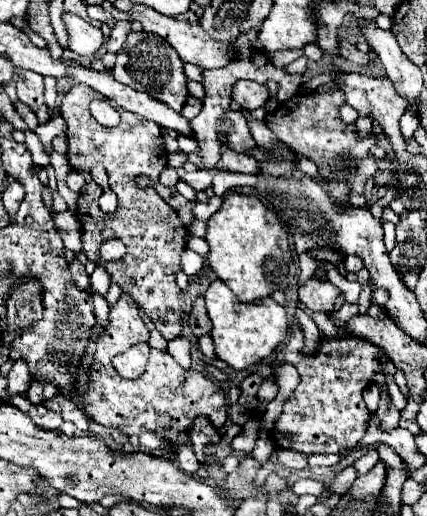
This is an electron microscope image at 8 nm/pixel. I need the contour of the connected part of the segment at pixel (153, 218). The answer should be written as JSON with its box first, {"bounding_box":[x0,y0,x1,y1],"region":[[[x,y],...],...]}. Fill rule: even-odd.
{"bounding_box":[61,84,189,340],"region":[[[75,84],[61,102],[61,116],[67,122],[67,158],[71,166],[85,176],[85,186],[77,202],[77,218],[83,230],[83,254],[87,256],[87,260],[99,262],[99,246],[113,238],[121,240],[127,248],[125,256],[121,260],[105,262],[103,268],[109,272],[111,282],[119,284],[121,290],[127,292],[145,310],[161,336],[165,340],[173,340],[181,334],[185,316],[185,302],[175,282],[175,272],[181,270],[181,254],[187,246],[189,230],[177,216],[177,210],[173,210],[155,192],[155,188],[141,190],[135,184],[135,176],[139,172],[149,172],[152,182],[157,182],[167,164],[161,128],[115,103],[112,106],[120,114],[120,124],[115,128],[105,128],[97,124],[95,118],[89,114],[89,104],[93,98],[99,98],[99,92],[83,84]],[[93,164],[103,164],[109,170],[109,188],[119,198],[119,208],[115,214],[99,212],[97,198],[103,190],[89,176],[89,168]]]}

